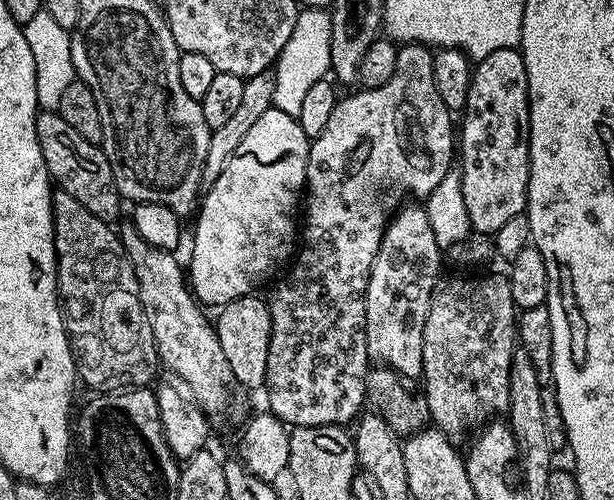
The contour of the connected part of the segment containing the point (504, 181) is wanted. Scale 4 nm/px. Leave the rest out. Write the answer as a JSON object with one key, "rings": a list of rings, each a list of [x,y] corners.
{"rings":[[[517,47],[499,49],[474,66],[467,105],[459,119],[459,170],[463,205],[467,205],[469,225],[474,232],[492,237],[509,218],[524,212],[529,184],[529,86],[525,62]]]}

